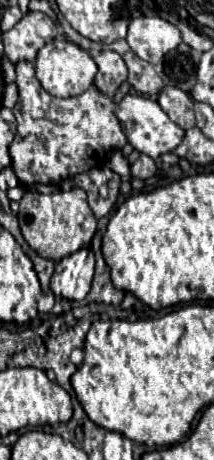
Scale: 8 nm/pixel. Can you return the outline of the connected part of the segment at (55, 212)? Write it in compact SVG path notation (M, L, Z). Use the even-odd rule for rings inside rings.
M82 188L60 190L56 194L26 192L24 198L20 200L18 224L28 246L36 250L42 258L54 262L88 246L96 232L96 218L86 202L86 192Z

